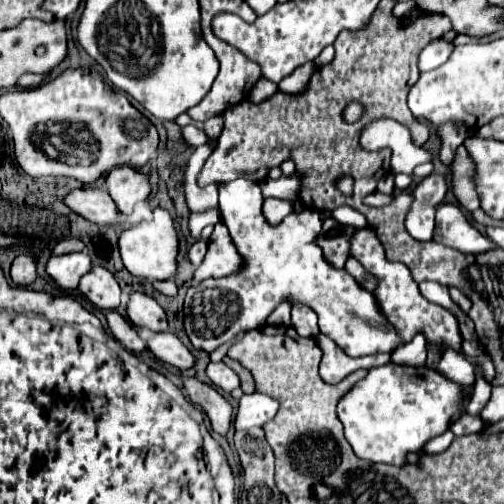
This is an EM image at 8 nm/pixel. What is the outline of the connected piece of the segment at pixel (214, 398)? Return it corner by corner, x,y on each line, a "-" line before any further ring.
184,378
184,386
188,390
190,400
194,404
202,406
202,410
208,414
214,432
224,436
228,432
228,428
232,424
232,416
234,416
230,402
222,394
218,394
212,386
198,382
196,378

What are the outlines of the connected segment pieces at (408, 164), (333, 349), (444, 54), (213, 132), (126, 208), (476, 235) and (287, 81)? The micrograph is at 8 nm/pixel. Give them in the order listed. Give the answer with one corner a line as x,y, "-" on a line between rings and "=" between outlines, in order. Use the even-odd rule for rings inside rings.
376,120
368,124
360,138
362,148
375,151
382,148
392,150
392,172
412,174
418,164
432,162
432,150
416,146
410,138
410,130
396,120
=
318,334
316,336
316,344
322,350
322,362
320,362
320,376
326,382
342,382
350,372
358,370
358,368
376,368
384,362
390,360
388,354
374,354
374,356
364,356
364,358
350,358
346,356
328,336
=
440,38
440,40
430,40
430,42
422,48
422,52
418,54
418,68
420,68
422,72
434,70
434,68
442,66
442,64
450,58
452,52
454,52
452,40
444,40
444,38
=
214,116
206,122
178,122
180,126
186,126
186,124
194,124
198,128
202,128
210,138
218,138
220,132
222,132
222,126
224,126
224,118
222,116
=
118,166
106,178
106,190
116,202
118,210
126,216
132,214
134,204
144,202
150,196
150,182
146,174
132,166
=
440,204
436,208
436,230
434,240
456,248
464,254
480,254
496,246
490,238
482,236
464,216
464,212
454,204
=
310,62
308,66
300,66
300,70
292,72
288,78
284,78
280,84
278,84
278,90
284,90
284,92
296,92
296,94
302,94
302,90
306,88
306,84
310,82
310,76
314,74
316,66

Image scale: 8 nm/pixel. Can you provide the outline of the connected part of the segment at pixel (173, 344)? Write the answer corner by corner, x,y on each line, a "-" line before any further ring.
154,334
148,342
148,348
156,358
180,370
190,370
196,364
196,356
174,334

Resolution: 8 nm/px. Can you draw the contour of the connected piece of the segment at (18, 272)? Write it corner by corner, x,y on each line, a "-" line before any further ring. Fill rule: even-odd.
22,254
14,258
10,276
18,286
30,286
36,280
36,258
30,254

